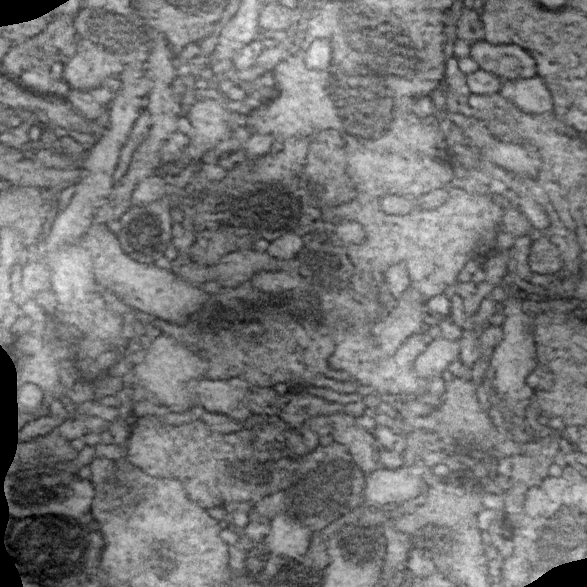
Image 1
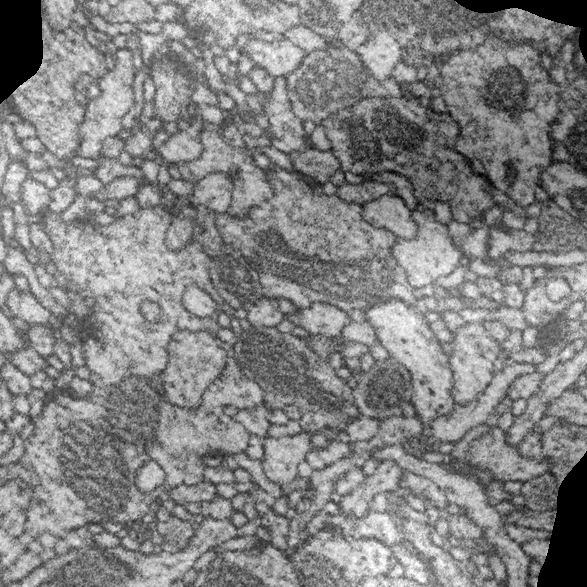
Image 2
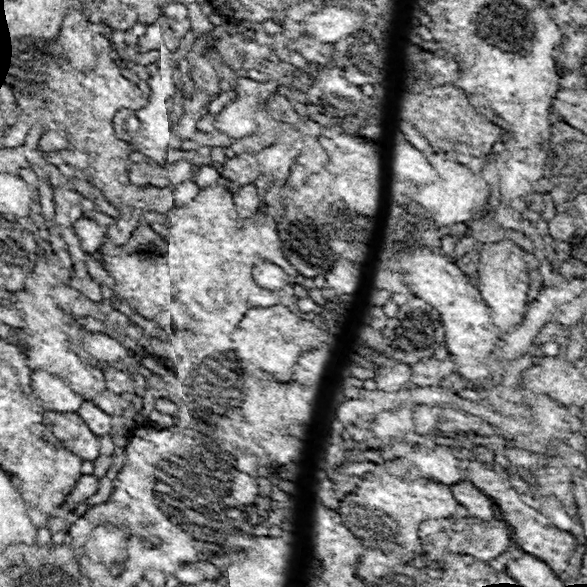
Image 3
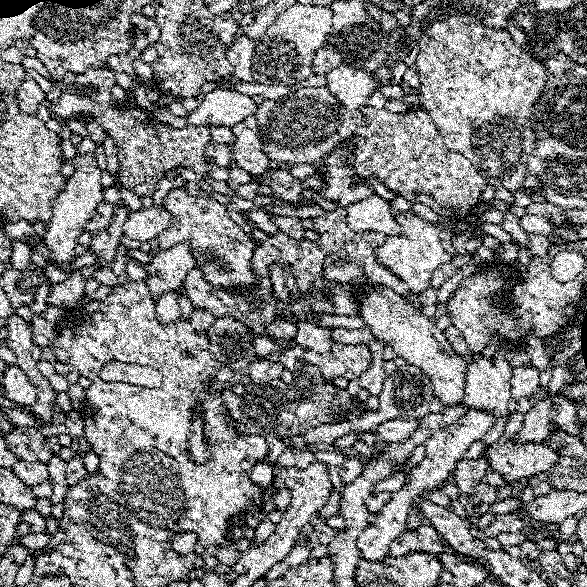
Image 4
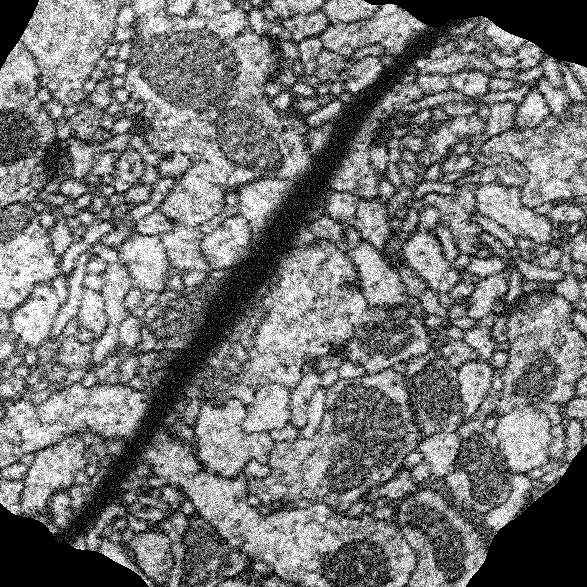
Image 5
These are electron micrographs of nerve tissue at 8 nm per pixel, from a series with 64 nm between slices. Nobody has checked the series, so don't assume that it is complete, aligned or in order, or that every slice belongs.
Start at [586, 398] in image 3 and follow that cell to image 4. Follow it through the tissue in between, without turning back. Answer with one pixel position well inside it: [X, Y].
[514, 463]

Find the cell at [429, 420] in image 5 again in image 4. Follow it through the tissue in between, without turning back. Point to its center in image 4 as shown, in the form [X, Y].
[304, 126]

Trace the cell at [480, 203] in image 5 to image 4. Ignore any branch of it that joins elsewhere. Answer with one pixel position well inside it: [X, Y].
[83, 194]

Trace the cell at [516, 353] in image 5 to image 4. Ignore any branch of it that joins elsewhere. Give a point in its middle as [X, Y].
[190, 56]

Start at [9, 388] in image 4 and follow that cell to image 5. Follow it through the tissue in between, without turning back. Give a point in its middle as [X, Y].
[364, 74]

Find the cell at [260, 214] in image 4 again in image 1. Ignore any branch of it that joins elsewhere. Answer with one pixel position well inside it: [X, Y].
[341, 388]

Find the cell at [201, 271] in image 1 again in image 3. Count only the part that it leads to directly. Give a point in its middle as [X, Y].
[394, 281]

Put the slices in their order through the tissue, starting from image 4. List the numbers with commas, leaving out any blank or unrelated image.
4, 1, 2, 3, 5

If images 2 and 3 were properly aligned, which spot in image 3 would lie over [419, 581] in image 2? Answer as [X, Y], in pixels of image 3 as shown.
[484, 519]

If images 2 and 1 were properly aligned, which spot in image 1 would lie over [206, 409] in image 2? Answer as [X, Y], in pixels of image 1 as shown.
[297, 138]

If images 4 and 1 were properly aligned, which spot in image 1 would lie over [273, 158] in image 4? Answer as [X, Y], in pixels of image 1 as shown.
[337, 450]

